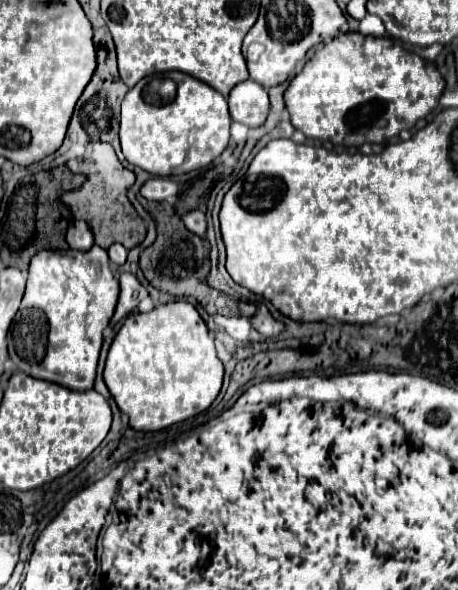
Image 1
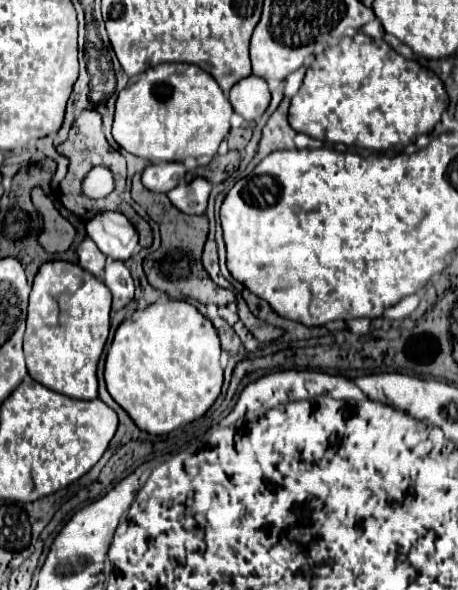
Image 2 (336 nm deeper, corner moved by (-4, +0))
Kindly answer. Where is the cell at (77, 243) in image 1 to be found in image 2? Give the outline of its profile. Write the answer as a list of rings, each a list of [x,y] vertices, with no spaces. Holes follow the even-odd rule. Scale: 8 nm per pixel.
[[[84,238],[82,244],[78,246],[78,258],[80,258],[80,266],[98,276],[102,270],[104,270],[104,264],[106,264],[106,256],[96,248],[96,244],[90,240],[90,238]]]

